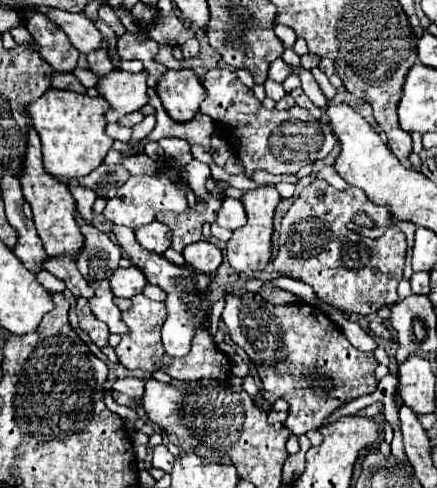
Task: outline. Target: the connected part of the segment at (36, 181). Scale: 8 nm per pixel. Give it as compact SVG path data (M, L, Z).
M29 122L29 142L27 142L25 164L23 164L23 170L19 174L19 180L21 180L25 200L31 204L35 228L39 232L39 238L43 240L43 246L45 246L45 252L49 254L49 258L59 258L59 254L61 256L65 254L65 256L75 260L79 250L83 248L83 234L81 234L79 224L75 220L75 198L69 192L67 184L49 178L49 174L43 170L41 142L39 142L39 136L37 136L31 122Z

